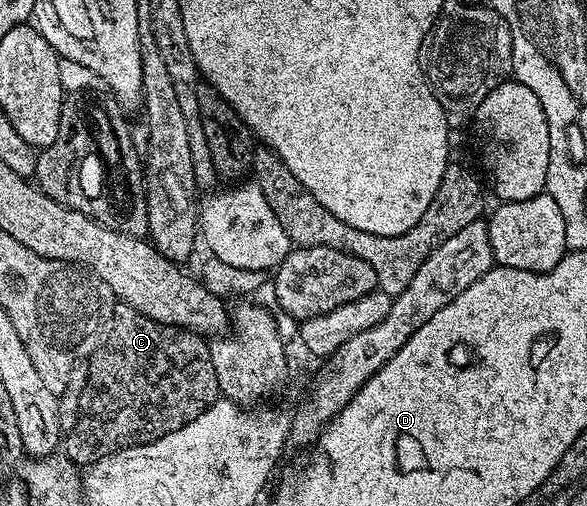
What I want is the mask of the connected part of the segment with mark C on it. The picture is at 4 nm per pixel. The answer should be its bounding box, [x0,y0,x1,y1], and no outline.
[65,304,220,468]

